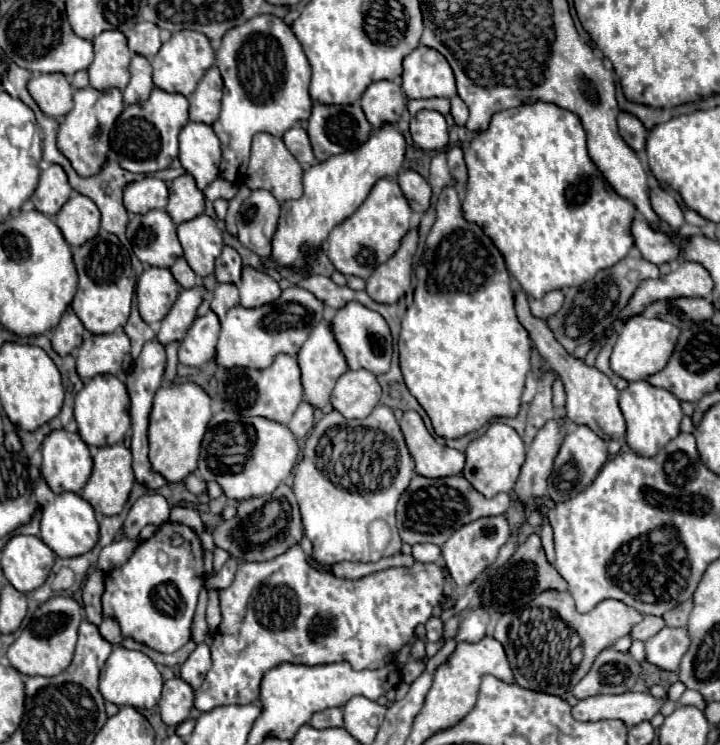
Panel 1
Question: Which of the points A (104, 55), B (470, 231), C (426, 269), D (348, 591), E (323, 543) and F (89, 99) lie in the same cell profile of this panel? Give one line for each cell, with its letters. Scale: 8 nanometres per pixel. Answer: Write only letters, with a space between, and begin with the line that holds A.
A
B C
D
E
F

